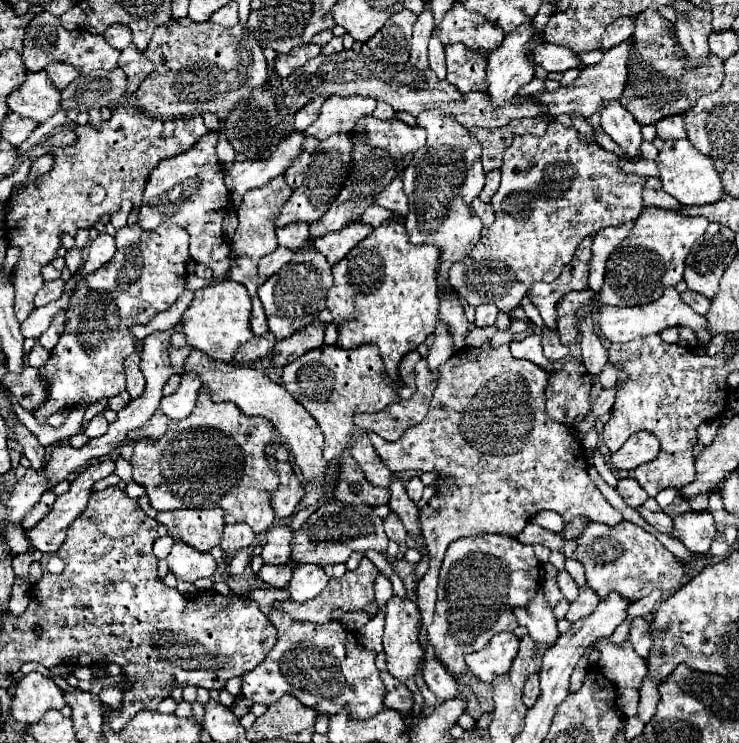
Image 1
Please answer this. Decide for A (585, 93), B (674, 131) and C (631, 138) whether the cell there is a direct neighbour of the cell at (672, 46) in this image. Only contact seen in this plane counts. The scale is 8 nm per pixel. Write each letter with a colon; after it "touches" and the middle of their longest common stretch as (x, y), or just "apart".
A: touches (628, 68)
B: touches (668, 115)
C: touches (629, 113)

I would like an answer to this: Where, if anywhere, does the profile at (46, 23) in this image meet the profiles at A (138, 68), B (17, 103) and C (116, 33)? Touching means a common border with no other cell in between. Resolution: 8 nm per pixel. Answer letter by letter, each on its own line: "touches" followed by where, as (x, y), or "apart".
A: touches (117, 59)
B: touches (35, 71)
C: touches (109, 44)

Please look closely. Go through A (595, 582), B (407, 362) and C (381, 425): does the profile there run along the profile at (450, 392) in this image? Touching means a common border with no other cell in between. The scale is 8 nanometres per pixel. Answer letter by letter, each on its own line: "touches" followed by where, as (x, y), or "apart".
A: touches (605, 523)
B: apart
C: touches (408, 427)

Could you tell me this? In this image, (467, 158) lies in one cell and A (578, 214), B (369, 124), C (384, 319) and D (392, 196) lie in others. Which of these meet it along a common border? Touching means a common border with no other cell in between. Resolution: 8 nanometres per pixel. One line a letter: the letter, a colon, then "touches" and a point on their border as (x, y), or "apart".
A: touches (465, 257)
B: touches (425, 138)
C: touches (424, 244)
D: touches (406, 196)

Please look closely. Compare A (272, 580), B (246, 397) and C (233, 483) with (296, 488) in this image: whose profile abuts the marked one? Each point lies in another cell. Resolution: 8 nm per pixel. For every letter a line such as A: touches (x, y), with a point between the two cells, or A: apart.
A: apart
B: touches (299, 474)
C: touches (276, 491)

